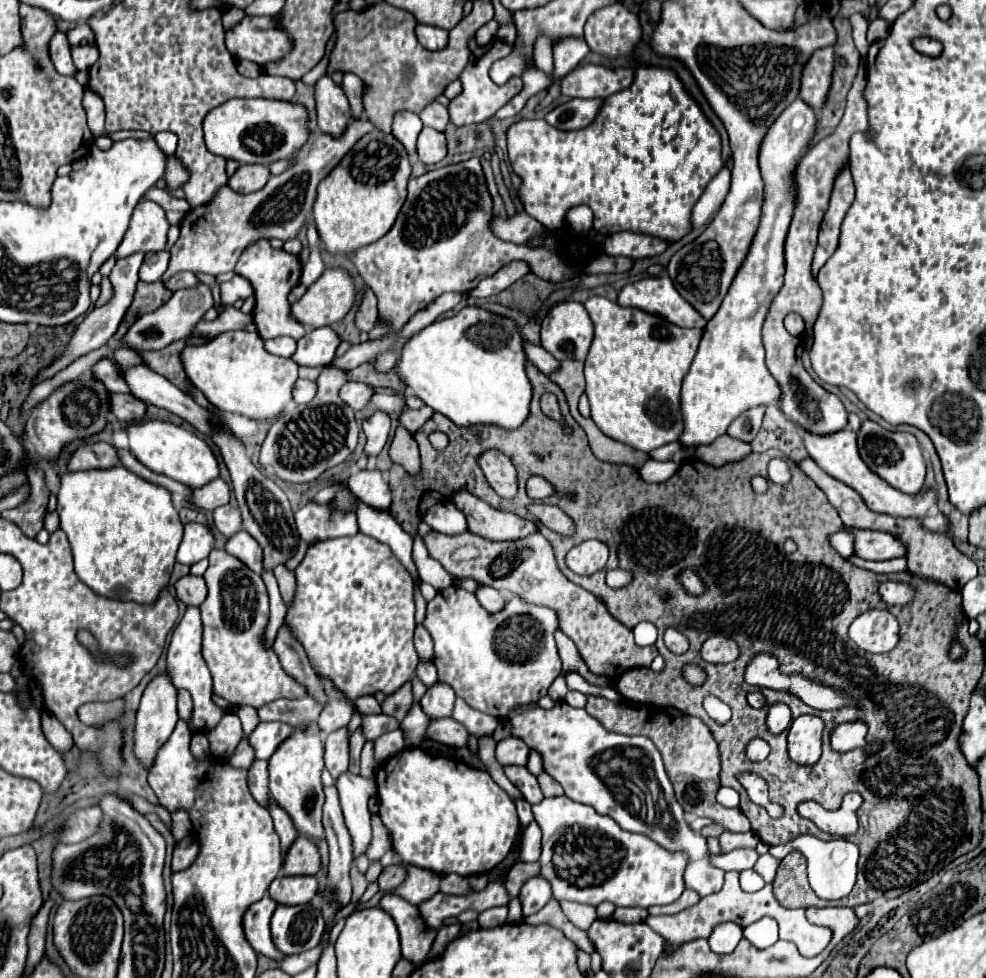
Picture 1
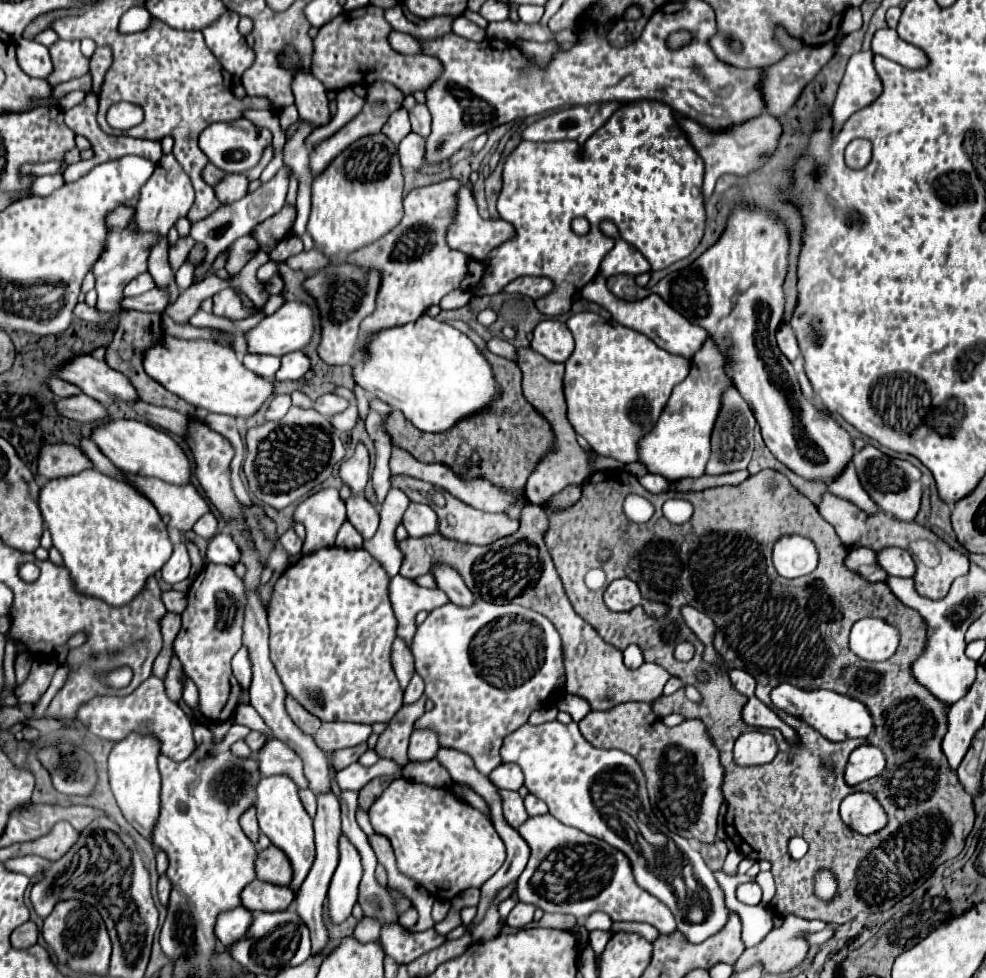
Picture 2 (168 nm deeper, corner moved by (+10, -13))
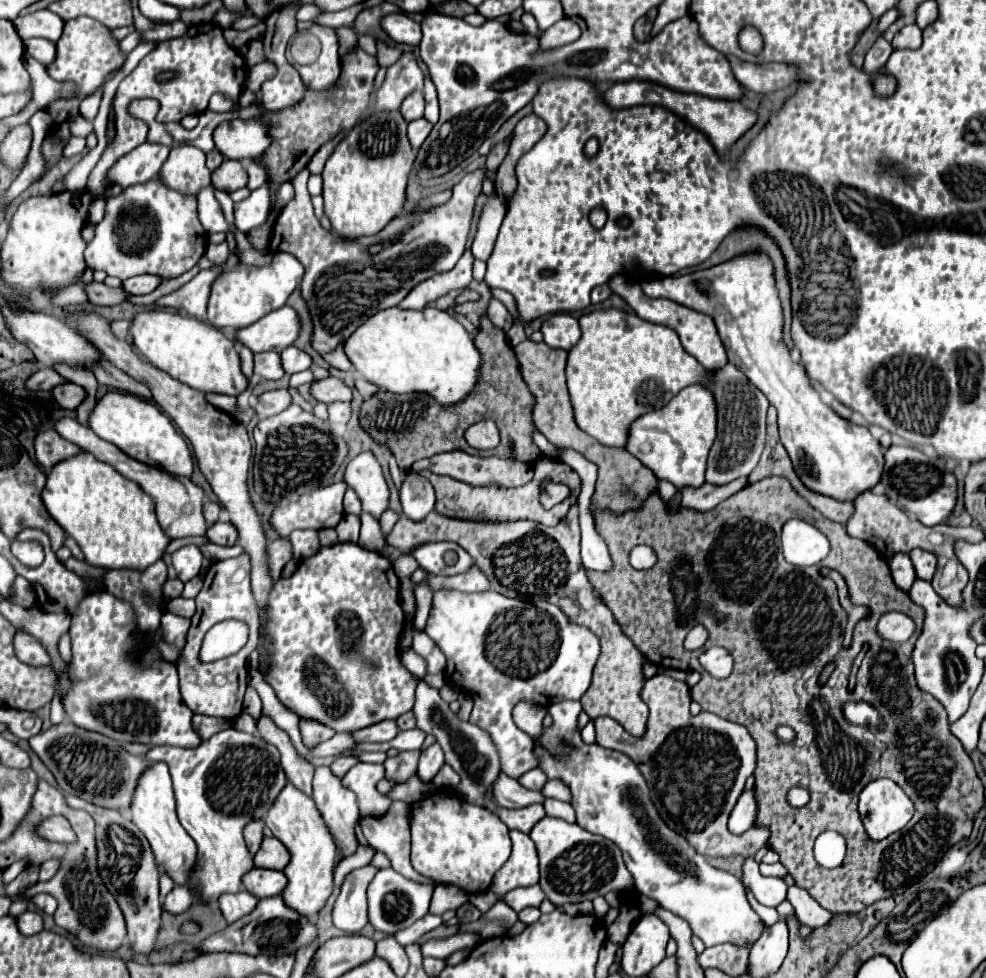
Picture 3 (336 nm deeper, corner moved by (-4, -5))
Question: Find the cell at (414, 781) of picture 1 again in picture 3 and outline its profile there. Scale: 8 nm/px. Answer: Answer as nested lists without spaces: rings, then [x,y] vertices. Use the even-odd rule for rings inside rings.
[[[442,788],[412,804],[412,866],[438,884],[454,884],[468,894],[488,890],[494,874],[510,858],[510,830],[490,810],[466,802],[456,790]]]

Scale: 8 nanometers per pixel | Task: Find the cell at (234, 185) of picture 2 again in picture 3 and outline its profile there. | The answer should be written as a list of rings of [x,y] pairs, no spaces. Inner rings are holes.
[[[224,160],[224,164],[212,172],[212,184],[222,192],[234,192],[248,184],[248,172],[240,162]]]

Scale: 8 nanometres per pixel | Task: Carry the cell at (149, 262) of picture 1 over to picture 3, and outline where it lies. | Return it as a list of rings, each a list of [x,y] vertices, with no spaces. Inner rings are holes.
[[[144,274],[144,276],[136,276],[136,278],[130,278],[126,282],[122,282],[122,286],[132,292],[132,294],[148,294],[152,290],[156,290],[160,286],[162,278],[156,276],[156,274]]]

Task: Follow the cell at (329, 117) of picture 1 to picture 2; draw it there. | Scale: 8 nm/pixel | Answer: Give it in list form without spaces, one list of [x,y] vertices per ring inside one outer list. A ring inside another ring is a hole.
[[[300,66],[296,68],[292,80],[292,94],[296,98],[296,108],[302,120],[310,120],[316,126],[324,126],[330,122],[326,88],[310,72],[302,72]]]

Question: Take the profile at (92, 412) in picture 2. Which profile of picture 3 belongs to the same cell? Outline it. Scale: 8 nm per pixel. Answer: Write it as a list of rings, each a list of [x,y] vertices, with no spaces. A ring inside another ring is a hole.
[[[68,382],[68,384],[64,384],[64,386],[56,386],[56,388],[52,390],[56,402],[58,402],[62,408],[68,408],[68,410],[76,410],[76,408],[80,406],[80,402],[86,400],[86,394],[84,394],[84,392],[86,392],[84,388],[80,388],[78,384],[72,384],[72,382]]]

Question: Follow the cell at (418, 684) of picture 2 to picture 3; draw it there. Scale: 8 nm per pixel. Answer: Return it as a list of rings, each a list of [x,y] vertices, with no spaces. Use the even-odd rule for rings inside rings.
[[[424,680],[418,682],[416,688],[416,704],[414,704],[414,716],[416,726],[422,728],[426,734],[434,734],[436,742],[442,746],[446,754],[446,764],[450,764],[462,778],[460,786],[456,788],[458,794],[476,806],[484,806],[484,790],[490,788],[490,784],[496,780],[496,774],[500,772],[500,762],[496,748],[492,746],[492,740],[484,730],[470,722],[460,722],[454,712],[448,708],[448,704],[438,696],[438,690],[426,684]]]

